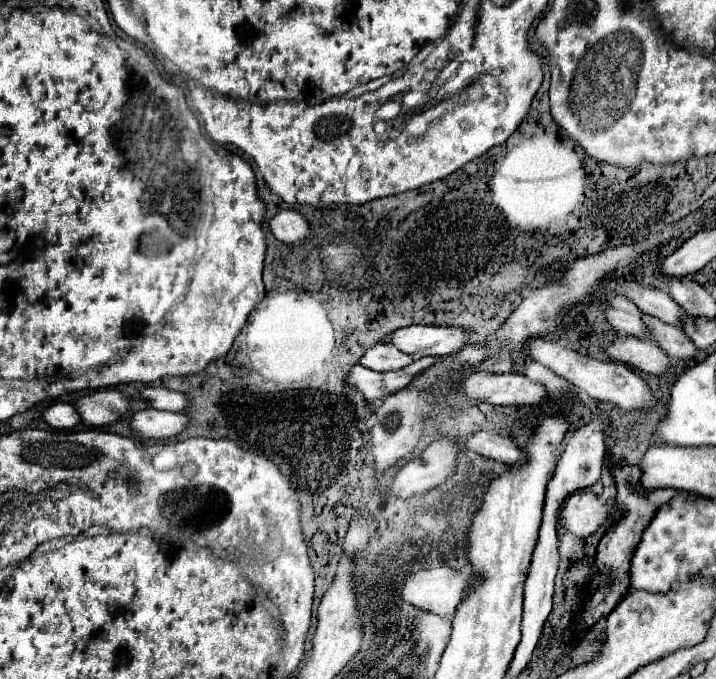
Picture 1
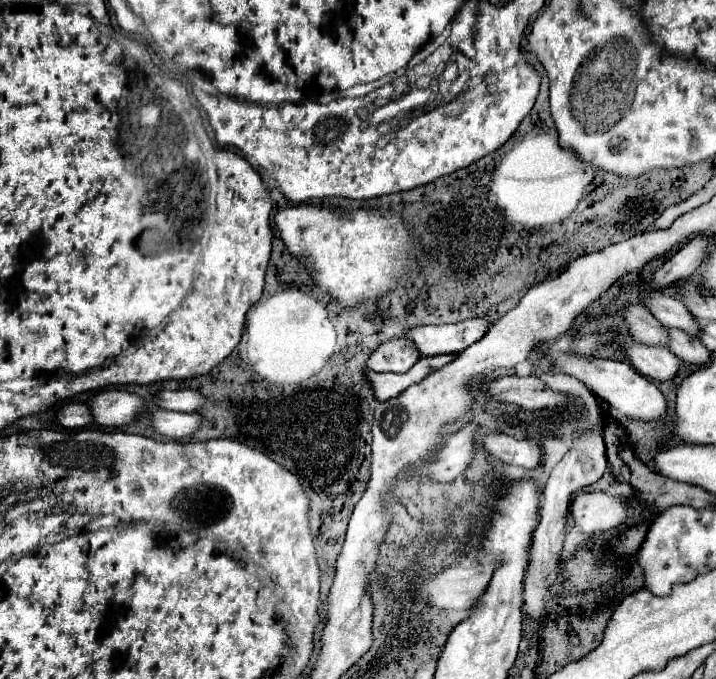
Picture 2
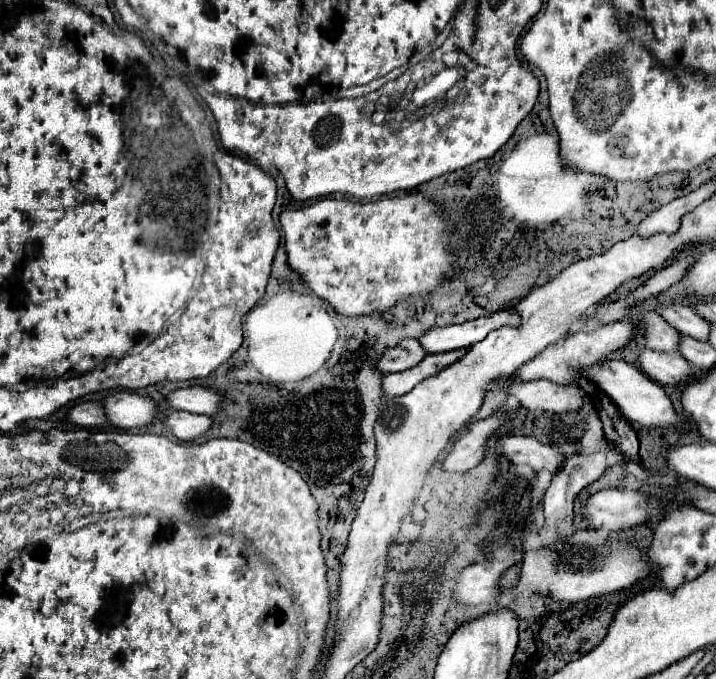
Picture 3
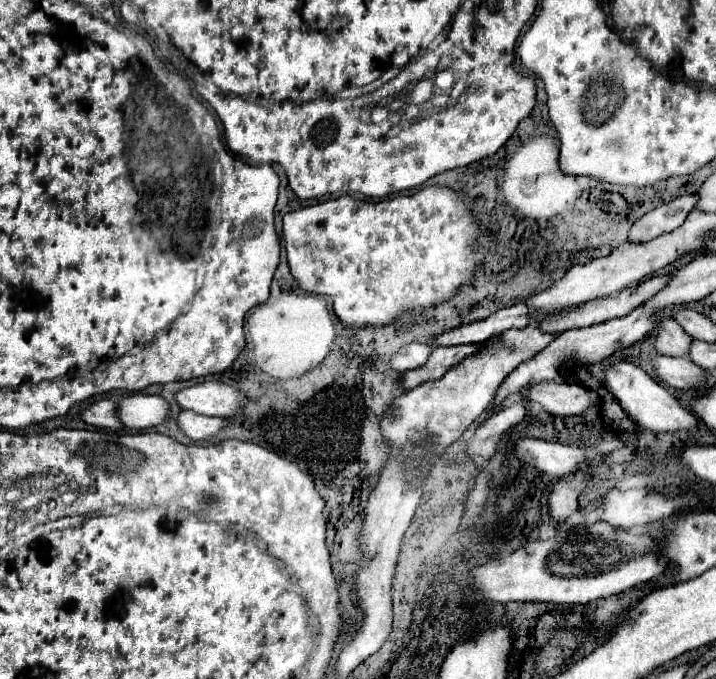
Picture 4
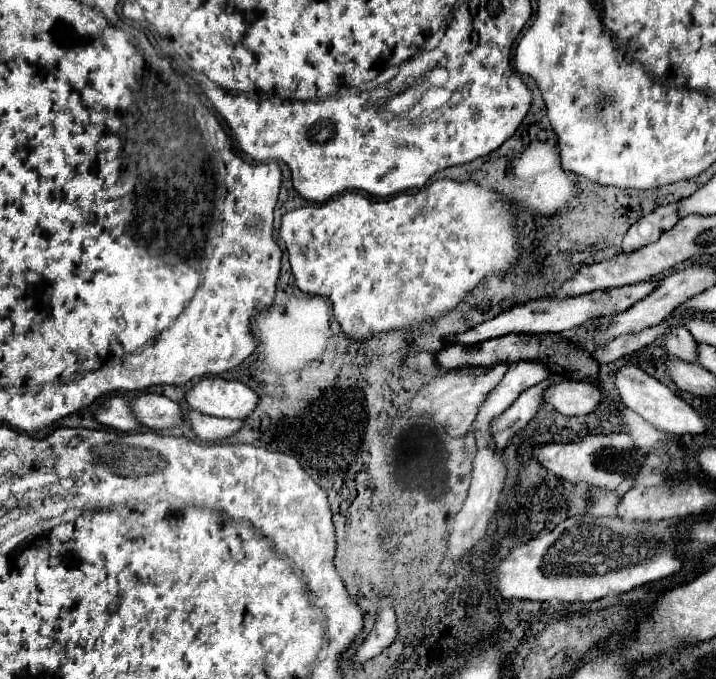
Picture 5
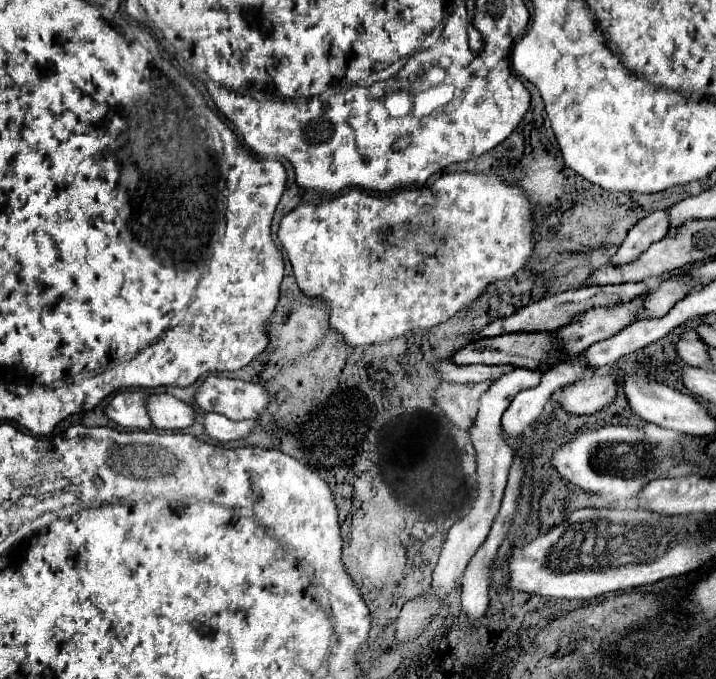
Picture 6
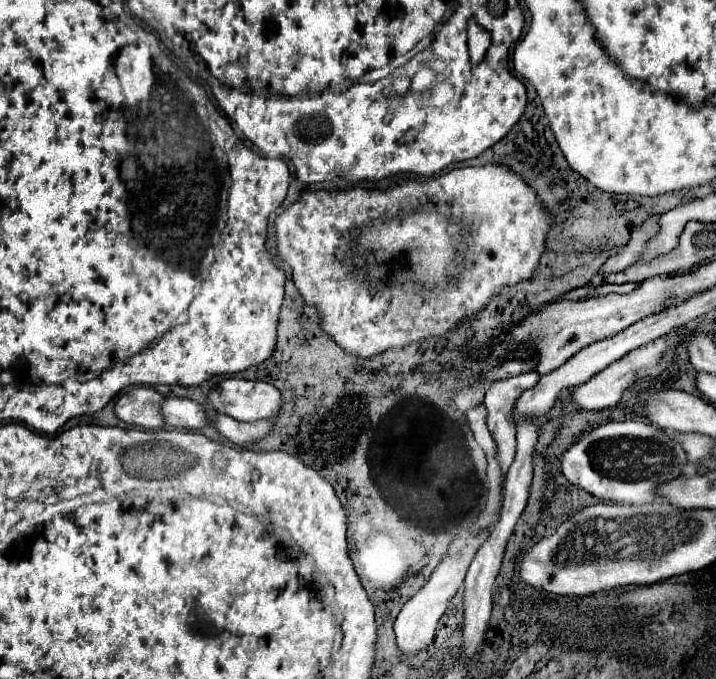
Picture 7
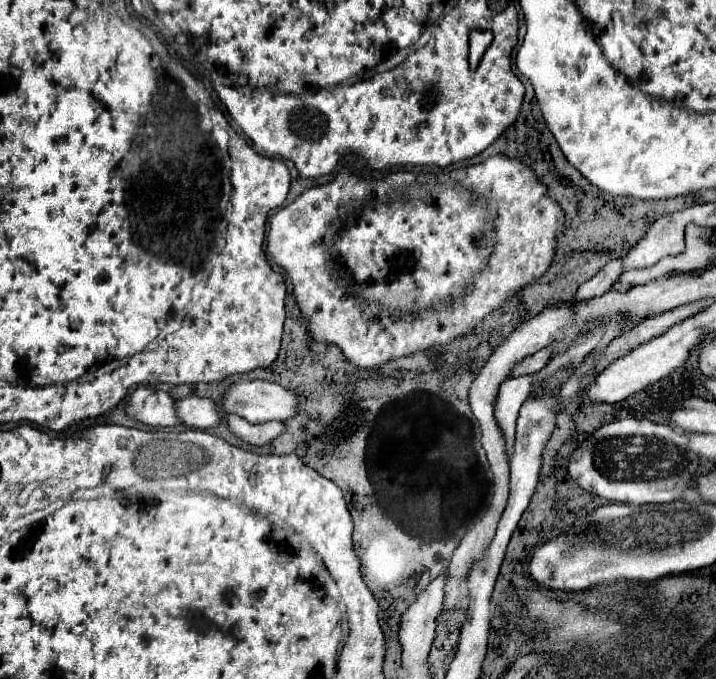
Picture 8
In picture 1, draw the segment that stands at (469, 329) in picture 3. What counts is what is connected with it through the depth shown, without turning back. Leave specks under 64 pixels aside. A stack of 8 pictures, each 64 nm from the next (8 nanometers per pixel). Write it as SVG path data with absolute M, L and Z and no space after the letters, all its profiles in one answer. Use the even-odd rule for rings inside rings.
M406 326L380 340L380 344L392 344L400 352L414 360L424 356L444 356L464 346L466 332L462 328L440 326Z

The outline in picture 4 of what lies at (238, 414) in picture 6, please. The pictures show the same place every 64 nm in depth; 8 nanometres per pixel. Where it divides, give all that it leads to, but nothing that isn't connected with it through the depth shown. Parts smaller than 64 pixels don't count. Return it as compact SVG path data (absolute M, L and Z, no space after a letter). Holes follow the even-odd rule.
M202 382L184 388L176 394L176 402L182 410L192 410L204 416L234 416L244 404L242 392L222 382Z

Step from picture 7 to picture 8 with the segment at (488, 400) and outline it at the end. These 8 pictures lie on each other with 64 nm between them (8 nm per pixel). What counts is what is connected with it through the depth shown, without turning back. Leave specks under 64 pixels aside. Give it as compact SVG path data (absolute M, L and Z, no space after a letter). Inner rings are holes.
M534 374L508 378L500 384L498 394L494 398L494 420L504 434L508 456L512 454L514 448L514 428L516 428L518 410L520 404L524 404L528 394L532 392L532 382L534 382Z

